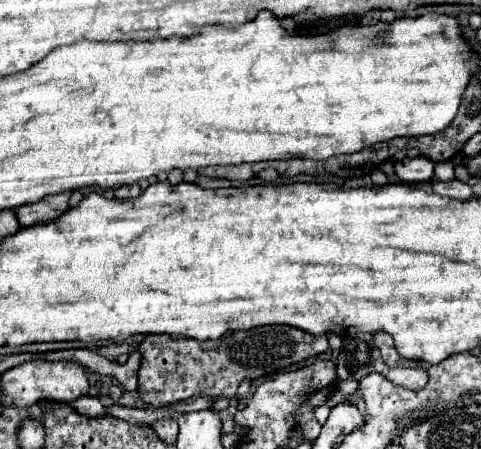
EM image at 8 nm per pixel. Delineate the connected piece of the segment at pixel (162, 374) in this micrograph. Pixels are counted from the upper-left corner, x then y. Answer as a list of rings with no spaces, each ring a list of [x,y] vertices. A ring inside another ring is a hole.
[[[268,325],[248,331],[236,331],[218,341],[194,341],[176,335],[146,335],[138,345],[142,363],[138,369],[138,393],[144,403],[152,407],[186,401],[194,395],[206,395],[212,401],[220,397],[234,397],[238,385],[248,379],[274,375],[304,359],[316,357],[328,349],[326,335],[310,335],[296,327]]]

